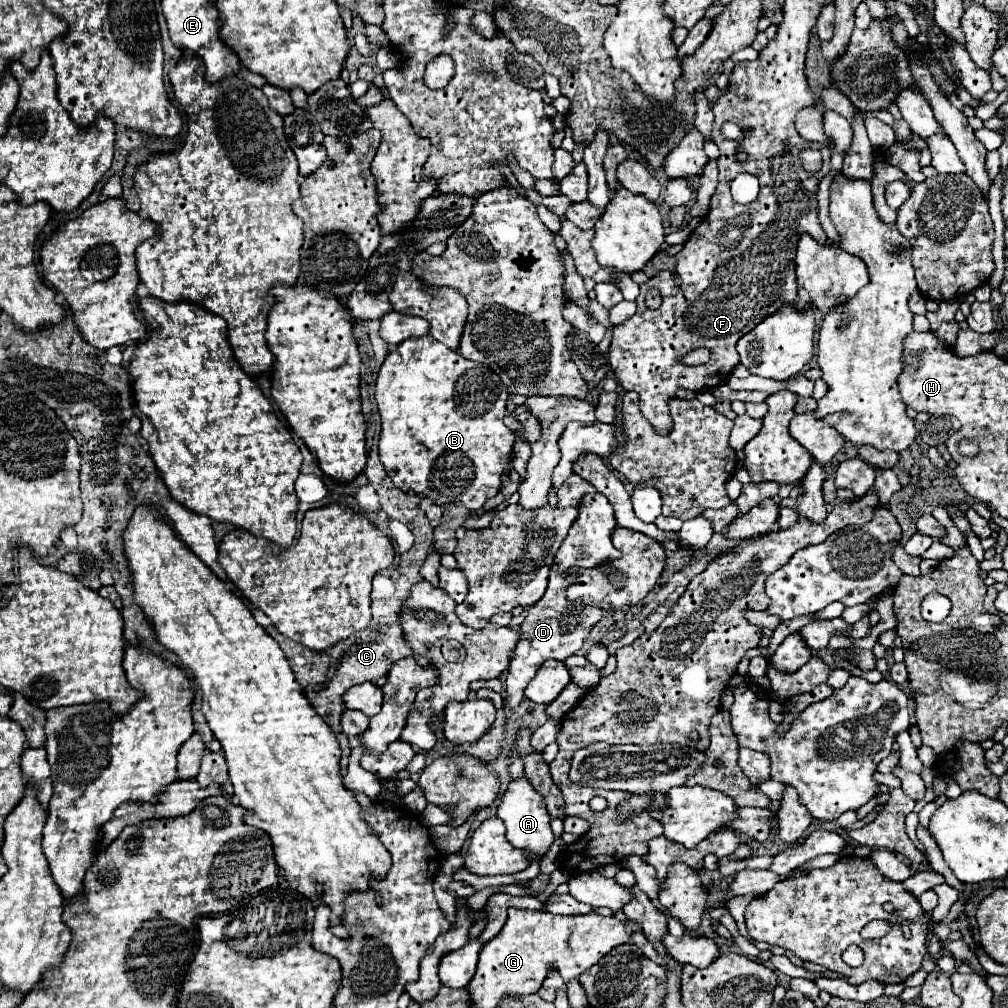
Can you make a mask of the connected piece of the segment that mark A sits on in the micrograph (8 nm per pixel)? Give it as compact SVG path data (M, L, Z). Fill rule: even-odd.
M525 775L519 779L513 779L509 783L507 791L503 793L501 807L497 809L497 817L507 827L509 843L513 847L525 849L531 859L537 859L551 847L553 835L551 835L551 827L549 827L549 813L545 809L545 801L541 799L541 795L537 795L537 791L533 791L533 785L529 783L529 779L525 779Z

